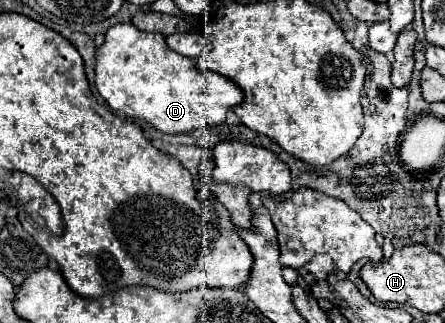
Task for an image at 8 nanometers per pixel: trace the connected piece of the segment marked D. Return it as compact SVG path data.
M117 23L97 49L95 85L111 109L143 119L163 133L191 133L205 125L223 123L227 113L243 103L243 91L219 73L197 67L171 51L163 35L139 31L133 23Z

